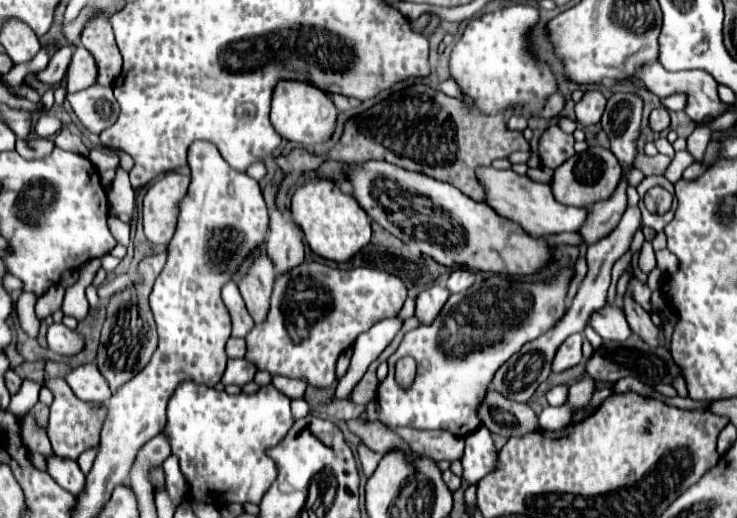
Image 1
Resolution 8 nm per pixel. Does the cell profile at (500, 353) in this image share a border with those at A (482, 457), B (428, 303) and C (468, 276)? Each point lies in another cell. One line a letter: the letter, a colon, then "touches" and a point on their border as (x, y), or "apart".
A: touches (471, 432)
B: touches (438, 314)
C: touches (468, 288)

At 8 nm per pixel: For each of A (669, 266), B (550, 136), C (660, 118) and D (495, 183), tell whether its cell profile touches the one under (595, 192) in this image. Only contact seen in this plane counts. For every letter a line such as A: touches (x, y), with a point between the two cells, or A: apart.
A: apart
B: touches (563, 161)
C: apart
D: touches (565, 204)

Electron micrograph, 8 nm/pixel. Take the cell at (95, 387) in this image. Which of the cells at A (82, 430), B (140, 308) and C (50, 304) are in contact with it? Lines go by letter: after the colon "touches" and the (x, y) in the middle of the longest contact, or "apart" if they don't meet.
A: touches (80, 398)
B: touches (104, 377)
C: apart

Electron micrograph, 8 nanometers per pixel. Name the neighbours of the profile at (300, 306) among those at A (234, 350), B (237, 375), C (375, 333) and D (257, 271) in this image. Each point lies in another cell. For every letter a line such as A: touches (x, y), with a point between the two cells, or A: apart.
A: touches (246, 347)
B: touches (252, 362)
C: touches (372, 326)
D: touches (268, 302)

